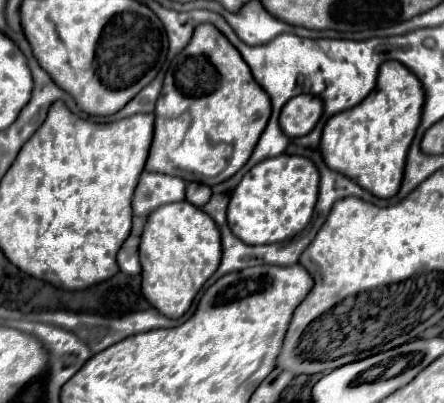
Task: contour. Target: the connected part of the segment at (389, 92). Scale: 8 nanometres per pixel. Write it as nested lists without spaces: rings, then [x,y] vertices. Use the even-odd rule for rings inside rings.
[[[385,61],[379,67],[375,89],[359,105],[333,115],[325,123],[321,153],[329,169],[357,181],[375,197],[393,197],[399,191],[407,149],[421,119],[423,97],[419,79],[403,63]]]

